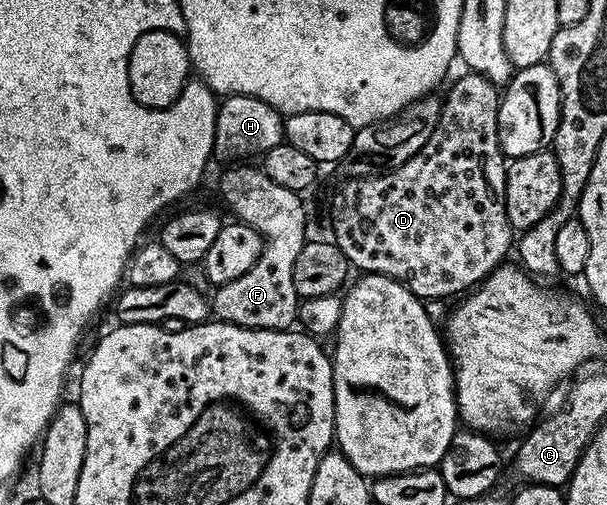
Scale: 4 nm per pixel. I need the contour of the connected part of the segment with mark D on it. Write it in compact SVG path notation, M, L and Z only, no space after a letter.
M464 72L464 75L448 90L448 95L443 95L440 107L440 118L434 127L431 136L426 140L418 153L410 156L408 160L396 170L379 173L375 176L365 177L363 181L349 180L345 186L336 190L332 198L332 234L335 244L346 256L346 260L353 267L356 266L364 274L385 274L394 280L398 280L409 292L421 300L428 298L452 298L455 294L463 295L471 291L473 287L484 281L497 266L505 261L504 258L514 246L514 231L508 213L504 197L506 196L506 176L508 166L500 141L498 140L498 108L500 107L501 91L482 75Z

